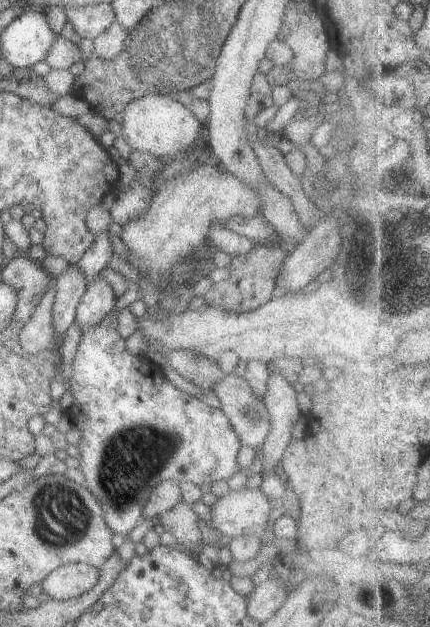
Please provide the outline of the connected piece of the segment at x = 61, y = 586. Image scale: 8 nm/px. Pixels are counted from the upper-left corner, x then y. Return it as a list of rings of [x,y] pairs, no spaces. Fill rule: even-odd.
[[[69,563],[53,569],[42,581],[40,589],[53,600],[67,600],[88,591],[98,579],[99,570],[83,563]]]

